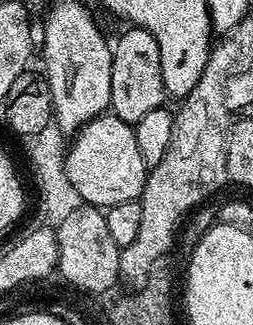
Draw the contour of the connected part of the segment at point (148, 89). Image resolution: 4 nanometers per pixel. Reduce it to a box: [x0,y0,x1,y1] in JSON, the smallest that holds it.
[110,26,165,125]

